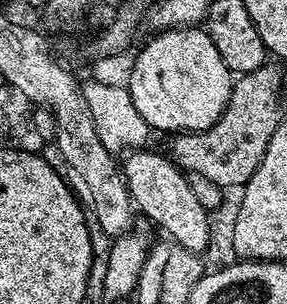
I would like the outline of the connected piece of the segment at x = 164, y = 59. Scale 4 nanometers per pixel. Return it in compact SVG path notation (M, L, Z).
M201 27L183 29L162 29L156 32L134 56L134 69L131 71L128 90L135 108L147 122L150 130L168 135L179 133L198 133L207 131L217 122L219 115L227 107L231 99L231 91L235 80L229 72L227 63L223 63L223 55L215 47L215 43Z

